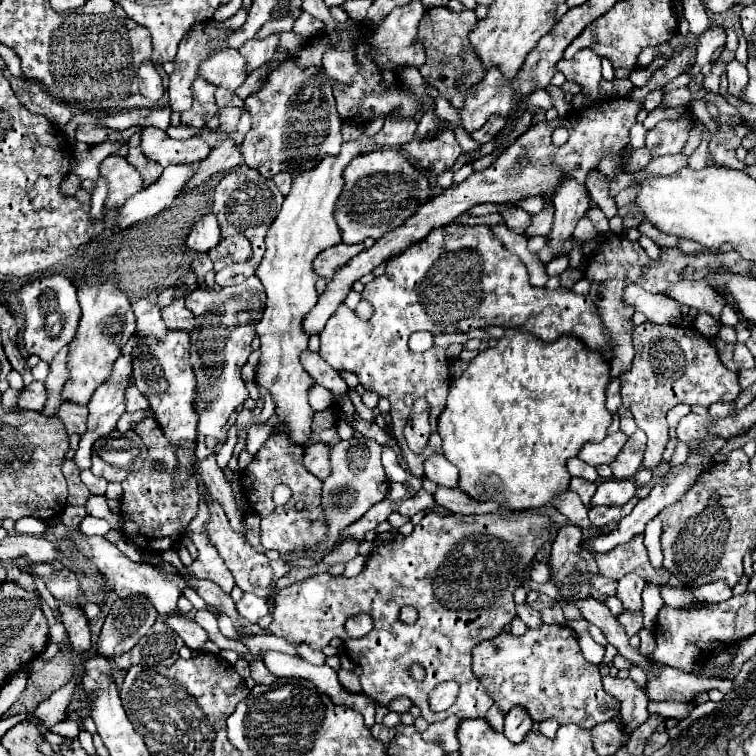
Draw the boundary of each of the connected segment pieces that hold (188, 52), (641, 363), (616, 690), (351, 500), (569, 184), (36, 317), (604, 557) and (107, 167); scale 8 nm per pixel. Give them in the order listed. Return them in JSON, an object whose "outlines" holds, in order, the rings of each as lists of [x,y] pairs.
{"outlines":[[[[210,19],[206,23],[198,23],[190,29],[190,33],[180,41],[176,53],[176,69],[170,75],[170,107],[172,111],[186,111],[192,107],[192,91],[190,85],[198,75],[200,63],[212,53],[224,49],[230,31],[216,29],[216,21]]],[[[638,325],[634,329],[634,349],[636,357],[632,361],[632,369],[620,377],[622,403],[632,411],[638,429],[648,437],[642,467],[654,469],[660,465],[668,443],[666,413],[678,403],[702,407],[710,407],[712,403],[730,403],[738,397],[740,383],[738,373],[724,367],[714,345],[694,327]]],[[[604,677],[602,681],[604,691],[618,699],[620,703],[620,725],[632,733],[638,725],[642,725],[648,719],[648,695],[634,685],[632,679],[620,679],[620,677]]],[[[354,435],[352,439],[340,441],[332,447],[332,453],[330,453],[332,475],[324,481],[324,491],[322,491],[322,509],[326,513],[330,537],[324,545],[310,551],[312,559],[320,561],[324,557],[324,553],[328,553],[334,547],[342,529],[346,529],[350,523],[358,521],[372,505],[386,499],[390,481],[380,463],[380,453],[382,453],[382,447],[374,439],[368,439],[362,435]]],[[[562,179],[554,199],[556,207],[554,215],[554,227],[548,235],[548,245],[552,247],[552,255],[564,255],[564,241],[572,237],[572,231],[578,223],[578,219],[588,211],[588,191],[574,179]]],[[[52,275],[32,281],[18,291],[20,303],[24,307],[24,343],[26,351],[38,355],[42,361],[52,361],[54,355],[68,345],[76,337],[76,329],[80,323],[80,305],[76,299],[76,287],[64,275]]],[[[638,535],[636,541],[628,541],[624,545],[618,545],[616,549],[612,549],[608,553],[596,553],[594,559],[598,563],[600,575],[610,577],[614,581],[622,579],[628,573],[640,575],[646,583],[664,585],[670,579],[670,571],[660,571],[650,565],[642,535]]],[[[118,155],[106,157],[98,169],[108,183],[108,197],[104,203],[106,209],[118,209],[120,205],[124,205],[128,197],[132,197],[142,189],[140,173]]]]}

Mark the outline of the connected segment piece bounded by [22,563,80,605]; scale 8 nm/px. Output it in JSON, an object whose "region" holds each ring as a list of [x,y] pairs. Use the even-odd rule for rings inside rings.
{"region":[[[44,563],[44,565],[24,565],[22,571],[30,573],[32,577],[44,579],[48,591],[50,591],[58,601],[78,605],[76,597],[78,597],[80,583],[78,583],[76,573],[68,571],[66,567],[62,567],[62,569],[58,569],[58,571],[52,571],[52,565],[50,565],[50,563]]]}

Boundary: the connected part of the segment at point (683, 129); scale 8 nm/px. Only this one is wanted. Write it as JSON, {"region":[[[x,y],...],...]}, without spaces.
{"region":[[[692,111],[684,113],[678,121],[660,121],[654,129],[646,133],[646,147],[652,153],[652,157],[680,153],[692,127]]]}

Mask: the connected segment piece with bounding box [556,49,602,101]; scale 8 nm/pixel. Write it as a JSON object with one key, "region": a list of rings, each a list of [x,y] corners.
{"region":[[[592,49],[578,51],[572,59],[560,59],[556,69],[564,73],[568,81],[580,83],[592,101],[600,99],[598,85],[600,85],[600,57]]]}

